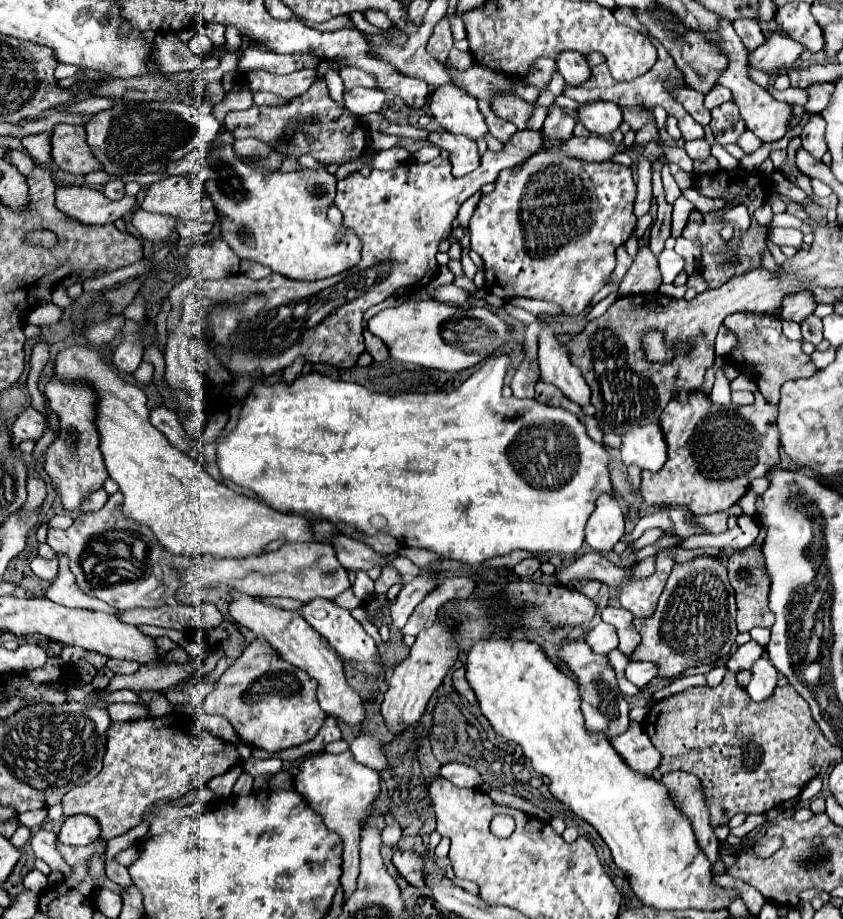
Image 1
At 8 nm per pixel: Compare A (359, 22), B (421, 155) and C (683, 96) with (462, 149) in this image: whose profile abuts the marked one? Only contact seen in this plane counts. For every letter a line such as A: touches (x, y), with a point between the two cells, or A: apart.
A: apart
B: touches (435, 145)
C: apart

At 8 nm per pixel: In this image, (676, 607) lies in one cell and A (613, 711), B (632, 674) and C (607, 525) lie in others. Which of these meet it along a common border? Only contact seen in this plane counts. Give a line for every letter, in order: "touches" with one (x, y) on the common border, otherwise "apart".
A: apart
B: touches (648, 661)
C: apart

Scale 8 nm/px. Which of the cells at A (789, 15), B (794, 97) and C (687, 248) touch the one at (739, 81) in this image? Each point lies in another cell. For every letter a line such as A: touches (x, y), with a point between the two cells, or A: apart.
A: apart
B: touches (772, 95)
C: apart

